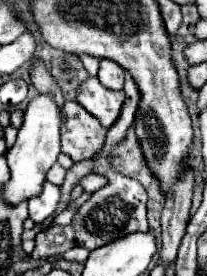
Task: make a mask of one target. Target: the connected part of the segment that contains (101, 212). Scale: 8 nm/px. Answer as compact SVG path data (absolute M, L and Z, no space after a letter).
M126 74L124 92L126 92L126 100L124 100L124 106L120 110L120 116L118 116L116 124L112 124L112 130L108 130L104 146L90 158L92 164L94 164L94 172L104 176L108 180L108 184L90 194L90 198L76 210L76 214L74 214L74 218L72 218L72 222L68 226L50 226L50 228L38 232L34 252L30 254L32 260L56 258L56 256L64 254L66 250L70 250L74 246L84 246L88 250L96 250L96 248L100 248L104 244L110 244L112 240L116 240L120 236L128 236L132 232L148 232L146 190L144 190L144 186L140 182L120 174L112 164L112 152L124 140L128 128L132 126L134 112L136 112L138 100L140 100L140 92L138 92L138 88L136 88L136 84L134 84L130 74Z

